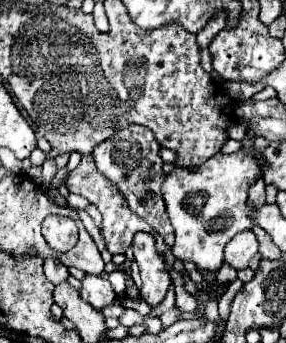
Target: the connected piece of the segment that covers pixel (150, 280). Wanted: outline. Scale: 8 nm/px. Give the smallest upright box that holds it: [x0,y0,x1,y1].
[131,231,171,307]

